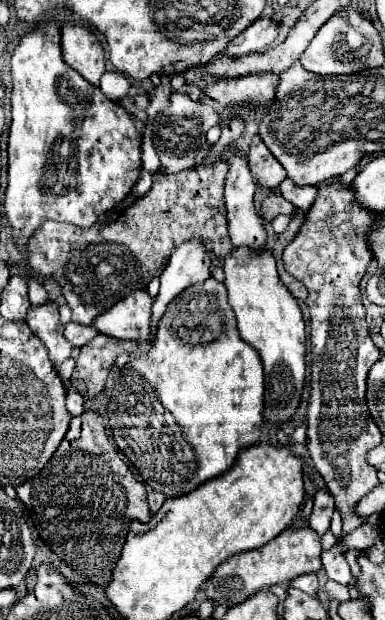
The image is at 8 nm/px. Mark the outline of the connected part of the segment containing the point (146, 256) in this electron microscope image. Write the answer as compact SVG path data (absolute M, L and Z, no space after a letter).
M224 160L178 174L156 172L152 190L112 224L96 222L90 228L78 228L48 220L28 244L28 262L34 272L50 276L62 286L62 294L72 308L72 322L90 326L104 310L160 276L172 250L184 240L202 238L208 242L208 250L220 258L232 252L224 208L226 172L228 164Z

